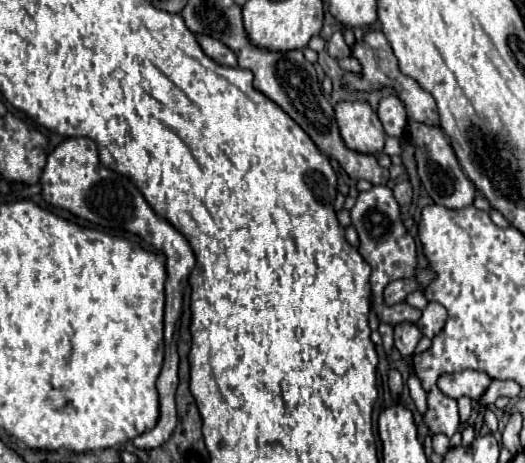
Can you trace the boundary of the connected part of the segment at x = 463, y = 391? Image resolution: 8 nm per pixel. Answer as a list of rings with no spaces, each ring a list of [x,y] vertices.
[[[465,369],[459,373],[451,373],[451,375],[443,375],[439,377],[439,389],[453,399],[459,397],[471,397],[475,401],[479,401],[483,397],[483,393],[487,391],[487,387],[491,385],[491,377],[485,371],[475,371],[475,369]]]

